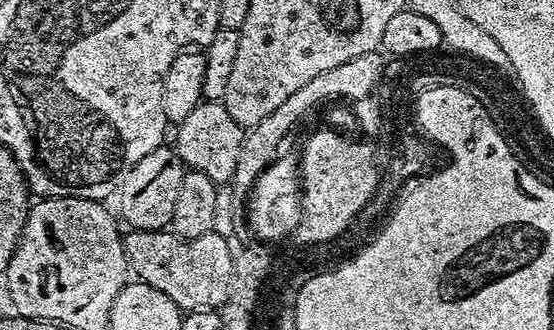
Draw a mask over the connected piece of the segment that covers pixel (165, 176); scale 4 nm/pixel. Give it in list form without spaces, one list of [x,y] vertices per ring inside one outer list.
[[[170,145],[160,146],[152,153],[148,153],[148,157],[136,161],[136,165],[128,173],[128,177],[124,177],[122,186],[116,192],[121,222],[127,228],[136,231],[161,231],[169,228],[172,212],[176,210],[176,196],[180,194],[183,174],[182,158]]]

